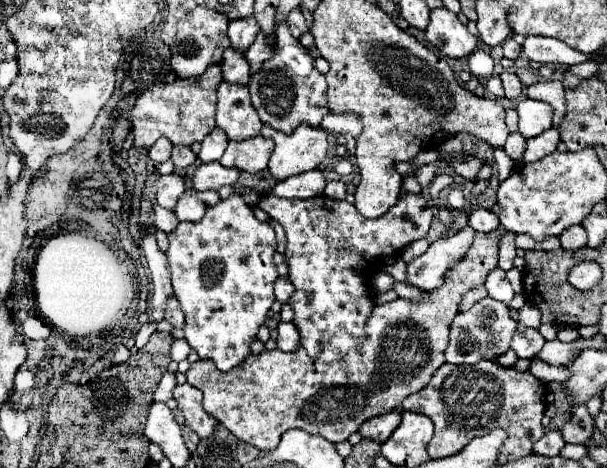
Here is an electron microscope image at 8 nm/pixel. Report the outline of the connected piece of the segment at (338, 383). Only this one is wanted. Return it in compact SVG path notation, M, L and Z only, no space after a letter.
M499 225L497 231L491 233L477 233L475 245L467 251L465 259L449 271L445 277L445 283L435 289L429 297L419 299L417 303L401 305L405 299L395 299L391 303L377 305L373 309L373 315L369 317L367 331L369 341L361 351L355 351L353 355L347 355L347 359L341 359L341 363L317 363L315 359L309 359L303 347L299 347L293 353L283 353L279 349L267 351L263 349L259 355L247 355L241 365L237 365L231 371L215 371L211 359L199 359L191 363L191 369L185 373L187 383L203 391L203 407L215 419L225 425L239 441L245 441L259 451L271 451L279 445L279 439L289 429L303 429L311 435L321 435L327 441L339 443L347 441L351 433L359 429L359 425L371 417L389 413L397 407L401 407L401 401L409 397L415 391L421 391L431 375L445 363L445 347L449 343L449 325L453 317L459 313L459 303L463 295L475 287L485 285L487 275L497 269L497 251L499 251L499 239L507 235L505 227Z

